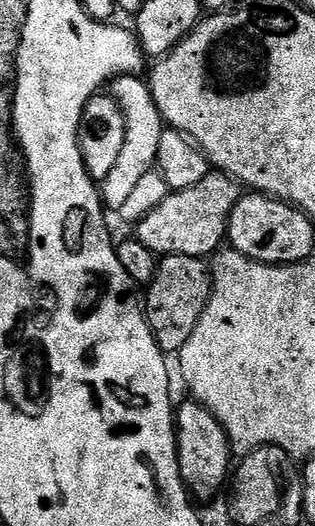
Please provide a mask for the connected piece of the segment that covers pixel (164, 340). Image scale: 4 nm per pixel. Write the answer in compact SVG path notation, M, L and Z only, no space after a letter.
M161 256L160 266L148 285L148 294L142 297L142 304L158 347L166 355L179 354L180 349L194 335L198 319L208 305L212 294L212 278L207 264L199 257Z

